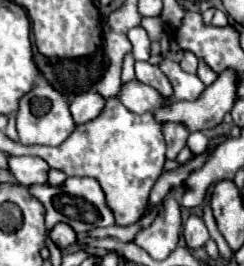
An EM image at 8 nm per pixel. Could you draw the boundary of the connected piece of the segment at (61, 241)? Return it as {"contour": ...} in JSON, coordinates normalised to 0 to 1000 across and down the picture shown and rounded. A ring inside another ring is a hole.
{"contour":[[[238,835],[221,850],[221,865],[205,872],[205,895],[213,895],[213,910],[230,910],[238,932],[262,940],[262,932],[279,932],[279,925],[295,925],[311,910],[311,872],[270,835]]]}

